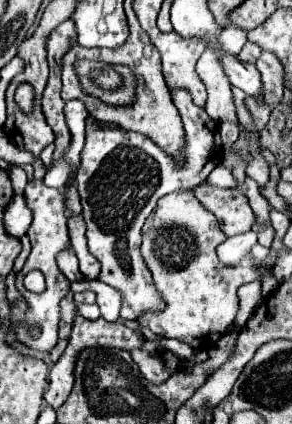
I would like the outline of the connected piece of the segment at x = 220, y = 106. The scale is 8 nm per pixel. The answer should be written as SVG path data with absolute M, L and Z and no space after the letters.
M216 46L214 50L206 50L200 60L198 60L198 76L206 84L208 90L208 102L206 102L206 112L214 116L214 120L224 122L224 120L234 120L236 118L236 106L232 102L232 84L226 78L226 72L222 70L220 58L216 56Z

